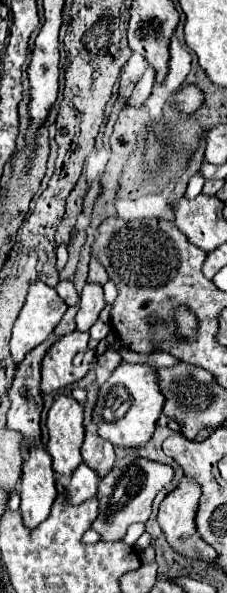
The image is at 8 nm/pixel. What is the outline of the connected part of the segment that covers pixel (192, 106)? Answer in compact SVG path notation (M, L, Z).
M190 85L186 89L182 89L178 95L176 95L176 105L180 111L184 113L194 113L202 107L202 93L198 87Z

